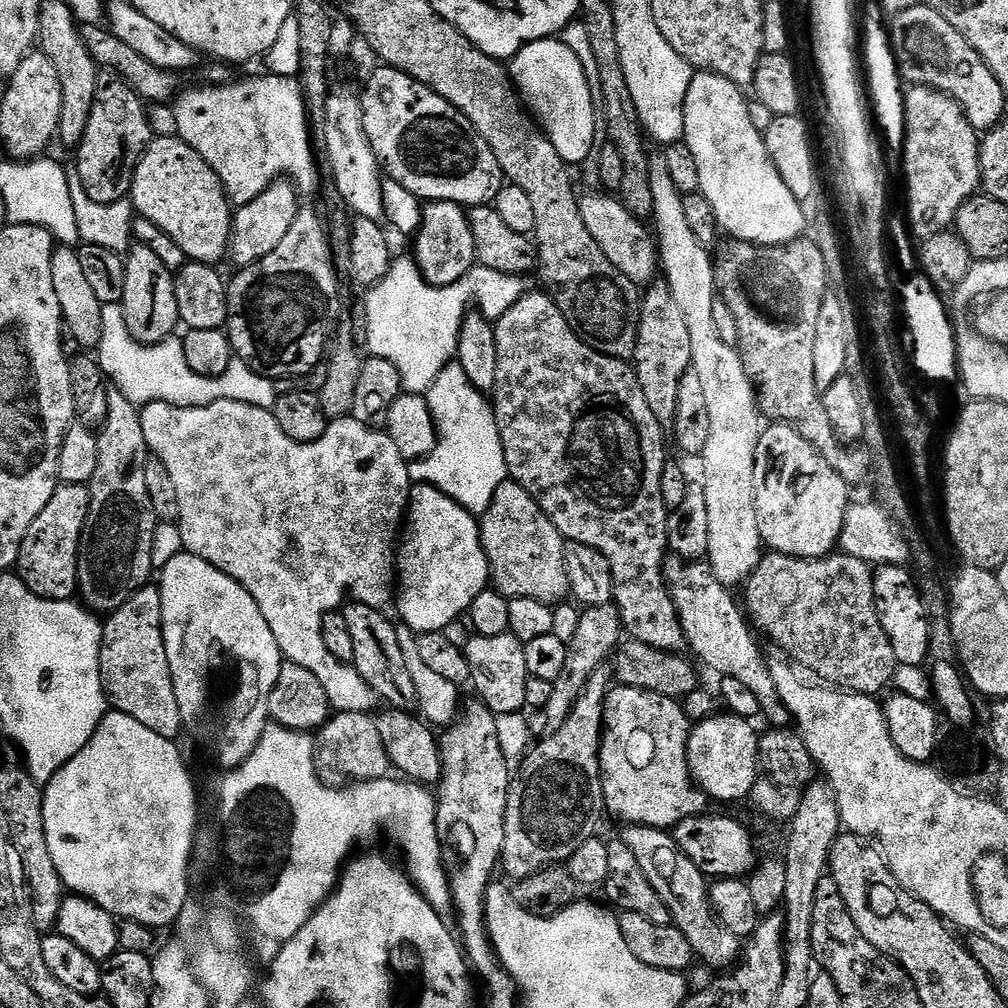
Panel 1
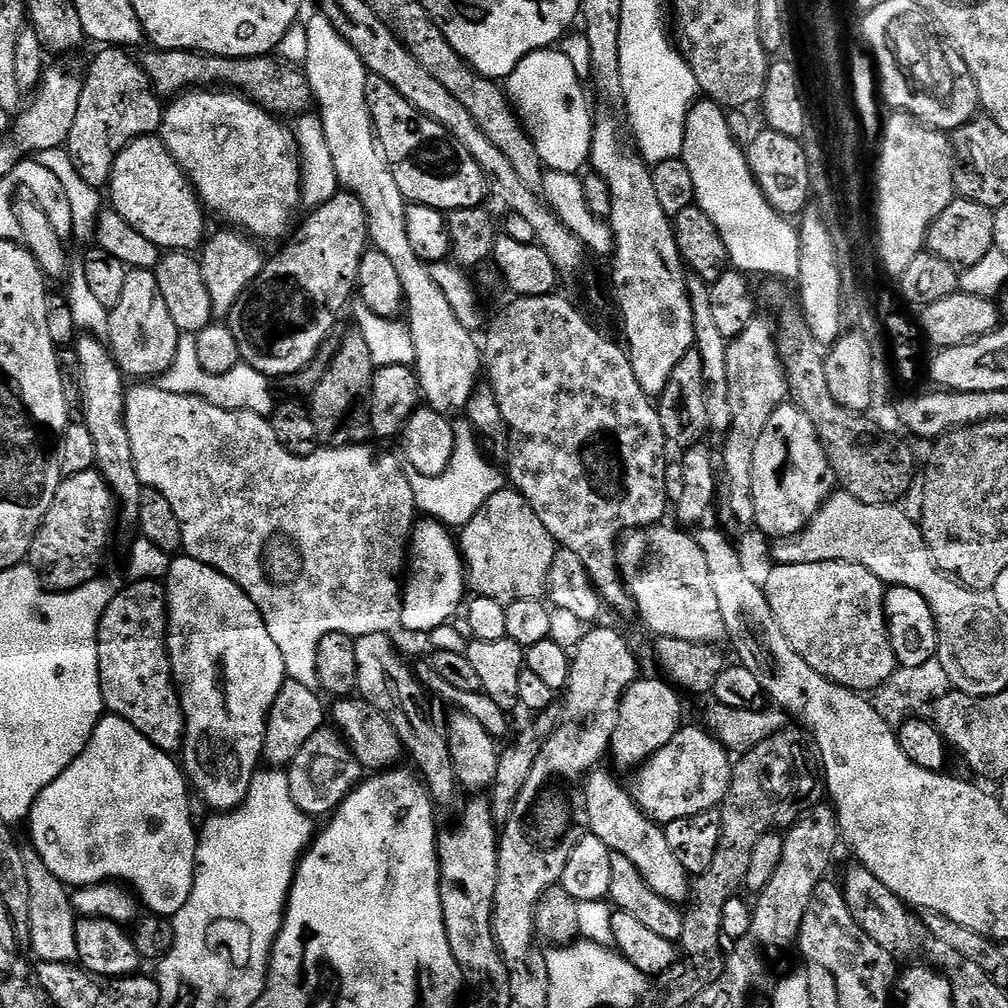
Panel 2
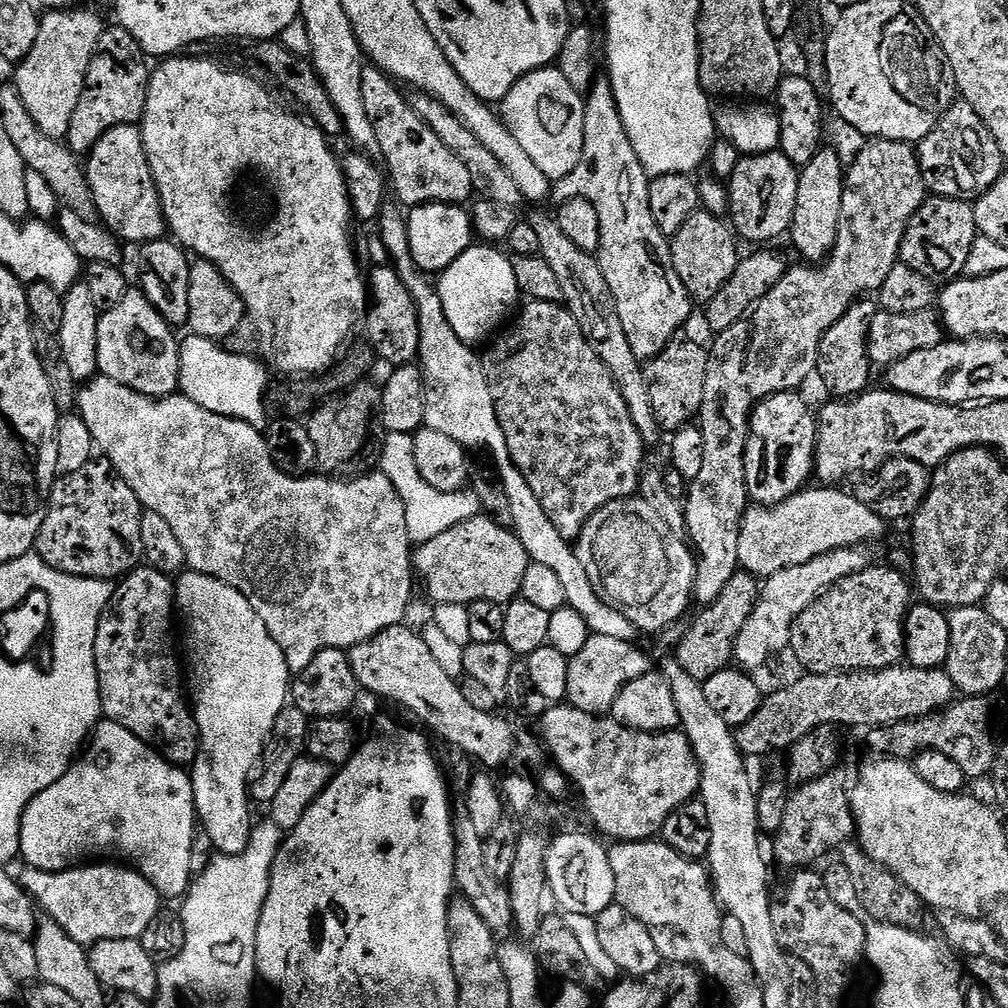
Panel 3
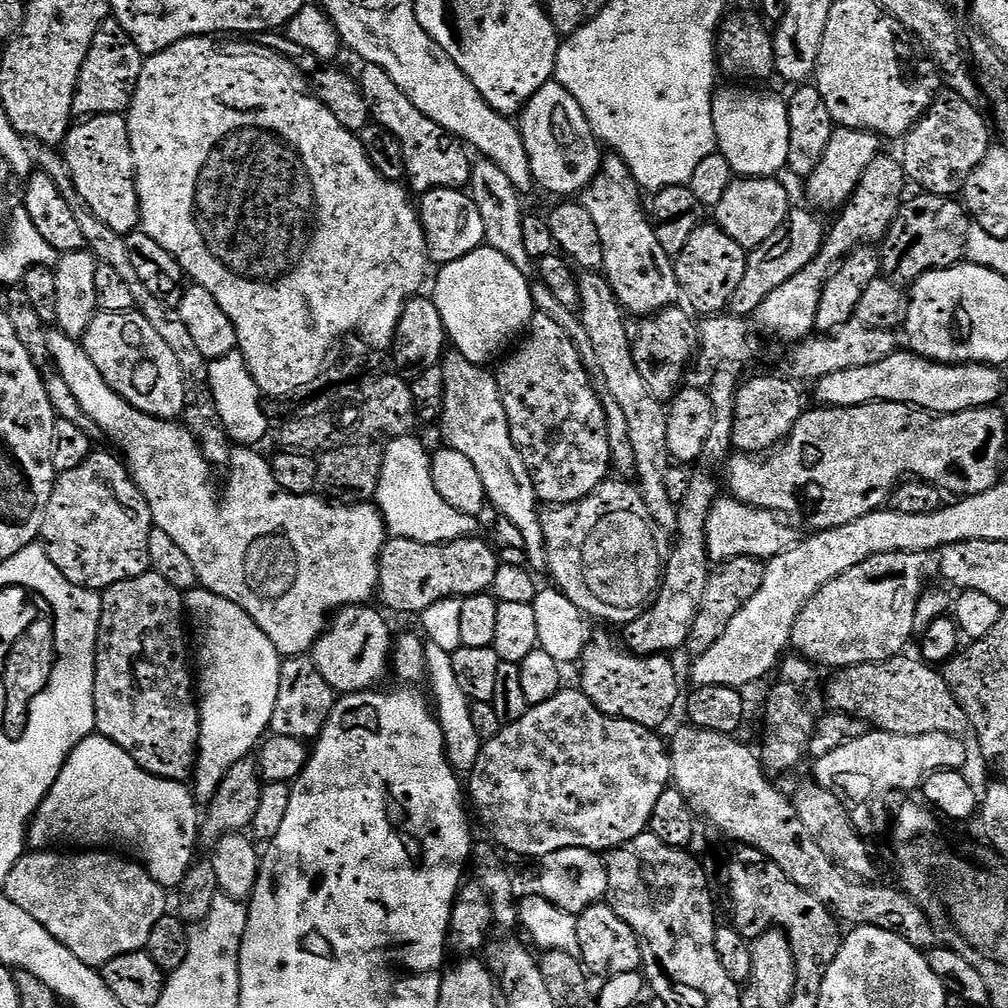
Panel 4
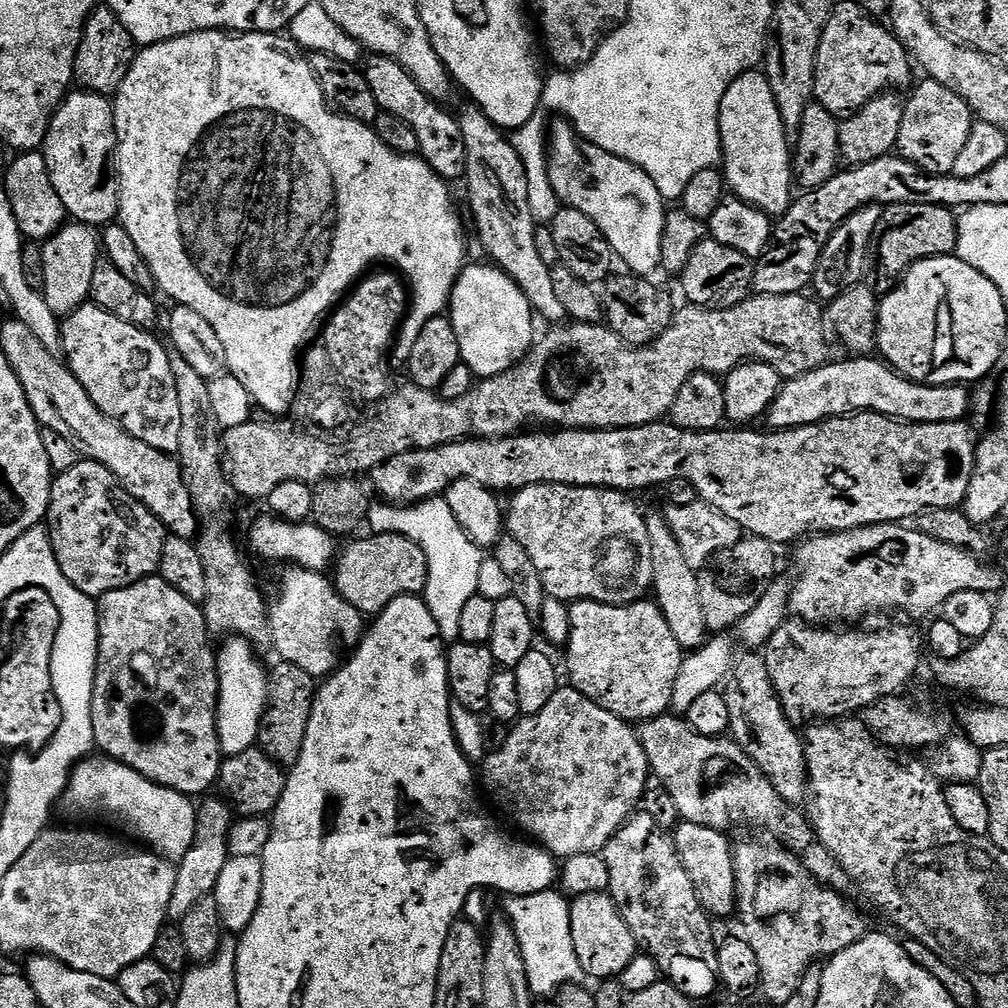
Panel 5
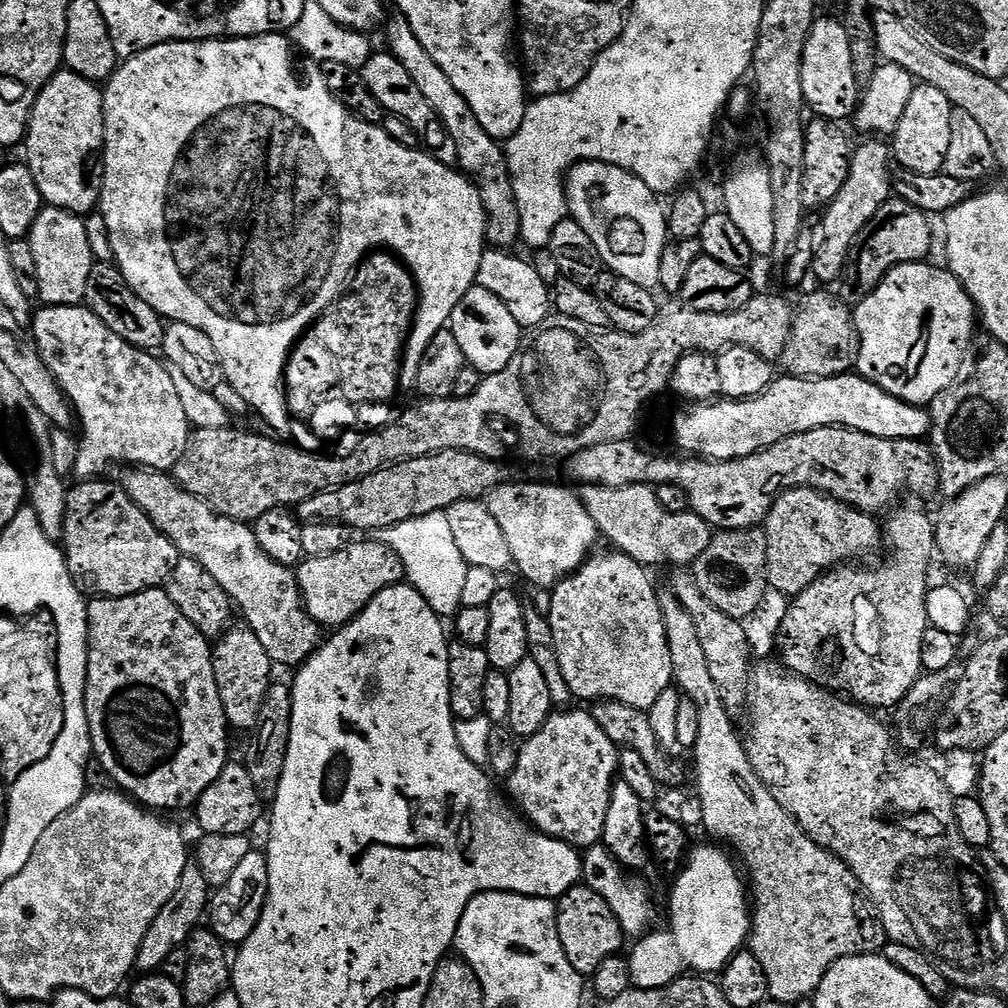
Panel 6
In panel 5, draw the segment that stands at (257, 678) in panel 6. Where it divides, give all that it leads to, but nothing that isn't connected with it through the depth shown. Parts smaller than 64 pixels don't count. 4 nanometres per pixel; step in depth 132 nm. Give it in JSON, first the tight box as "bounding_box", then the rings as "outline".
{"bounding_box":[169,353,270,644],"outline":[[[171,353],[169,362],[177,387],[178,410],[181,411],[181,433],[175,455],[183,484],[191,496],[192,508],[200,519],[195,545],[205,571],[205,593],[200,604],[208,633],[219,638],[239,638],[252,644],[265,643],[270,636],[268,604],[266,600],[262,601],[261,594],[252,585],[250,572],[230,536],[232,520],[225,509],[234,493],[224,472],[220,430],[211,416],[208,383],[186,364],[181,355]]]}

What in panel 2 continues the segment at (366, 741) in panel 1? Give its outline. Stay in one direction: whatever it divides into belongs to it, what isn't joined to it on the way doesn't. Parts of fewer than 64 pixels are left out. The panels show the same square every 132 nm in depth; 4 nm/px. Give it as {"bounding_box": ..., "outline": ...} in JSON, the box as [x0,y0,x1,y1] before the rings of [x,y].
{"bounding_box":[286,730,366,818],"outline":[[[321,730],[306,741],[302,750],[298,750],[291,764],[287,765],[286,771],[290,782],[290,794],[296,799],[297,806],[308,816],[319,818],[335,812],[336,807],[360,783],[366,769],[348,749],[348,743],[339,732]]]}

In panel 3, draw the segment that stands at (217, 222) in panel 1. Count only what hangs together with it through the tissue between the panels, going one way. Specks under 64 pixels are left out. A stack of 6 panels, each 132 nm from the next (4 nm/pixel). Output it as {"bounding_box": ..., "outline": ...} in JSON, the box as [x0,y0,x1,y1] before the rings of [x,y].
{"bounding_box":[86,124,165,246],"outline":[[[123,124],[107,132],[87,155],[86,171],[99,219],[111,228],[121,241],[129,240],[130,243],[136,244],[135,246],[143,246],[151,240],[165,239],[164,207],[156,189],[156,179],[153,178],[150,170],[150,162],[144,149],[144,139],[137,125]]]}

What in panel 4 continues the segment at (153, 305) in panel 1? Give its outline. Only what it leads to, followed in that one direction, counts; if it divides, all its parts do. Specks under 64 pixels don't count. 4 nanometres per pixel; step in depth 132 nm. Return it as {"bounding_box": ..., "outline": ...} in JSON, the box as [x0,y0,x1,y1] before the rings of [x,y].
{"bounding_box":[83,311,186,421],"outline":[[[97,311],[94,322],[86,330],[83,341],[86,354],[94,366],[98,366],[98,374],[106,378],[106,382],[124,399],[138,410],[150,414],[159,420],[179,421],[184,415],[186,388],[183,385],[182,368],[175,354],[166,346],[166,341],[154,330],[150,323],[138,311],[102,312]]]}

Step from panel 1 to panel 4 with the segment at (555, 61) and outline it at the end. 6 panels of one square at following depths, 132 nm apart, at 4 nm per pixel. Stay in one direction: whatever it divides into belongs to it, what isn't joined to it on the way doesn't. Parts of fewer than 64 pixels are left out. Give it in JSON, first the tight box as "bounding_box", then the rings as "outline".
{"bounding_box":[518,82,601,198],"outline":[[[549,82],[546,86],[542,86],[542,90],[538,90],[538,94],[534,94],[534,98],[530,98],[530,102],[525,106],[523,112],[519,113],[518,127],[522,134],[522,142],[526,142],[526,154],[530,154],[533,181],[539,187],[541,184],[546,191],[560,196],[556,198],[572,198],[575,197],[572,196],[575,192],[576,195],[583,193],[584,189],[592,183],[592,179],[600,172],[601,145],[592,132],[592,127],[582,106],[578,106],[575,98],[561,84]]]}

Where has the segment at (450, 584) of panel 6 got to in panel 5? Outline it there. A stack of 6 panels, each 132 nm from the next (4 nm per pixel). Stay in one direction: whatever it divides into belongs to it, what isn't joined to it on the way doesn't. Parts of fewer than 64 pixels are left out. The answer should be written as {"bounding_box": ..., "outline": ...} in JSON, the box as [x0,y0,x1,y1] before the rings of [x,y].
{"bounding_box":[367,499,486,641],"outline":[[[447,499],[423,500],[420,504],[407,506],[376,502],[368,509],[367,523],[372,524],[373,533],[389,532],[395,536],[405,536],[420,547],[426,565],[422,599],[440,631],[441,641],[459,641],[458,617],[461,616],[466,602],[477,595],[478,566],[482,566],[486,556],[458,526]]]}

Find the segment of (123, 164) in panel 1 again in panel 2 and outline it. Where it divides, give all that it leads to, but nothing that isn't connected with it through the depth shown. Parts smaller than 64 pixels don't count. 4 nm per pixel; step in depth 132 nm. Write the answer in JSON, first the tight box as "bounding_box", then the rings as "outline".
{"bounding_box":[66,46,165,190],"outline":[[[104,46],[97,52],[100,53],[93,58],[88,73],[82,76],[82,98],[78,98],[78,114],[74,117],[74,130],[70,130],[66,149],[82,181],[100,190],[111,181],[114,162],[127,144],[143,136],[159,133],[160,123],[164,121],[165,105],[152,89],[150,78],[146,78],[137,57],[131,51]]]}

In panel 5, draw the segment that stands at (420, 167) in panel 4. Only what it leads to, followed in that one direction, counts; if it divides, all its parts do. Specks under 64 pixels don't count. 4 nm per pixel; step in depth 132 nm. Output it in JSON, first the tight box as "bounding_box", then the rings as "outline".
{"bounding_box":[363,55,464,181],"outline":[[[373,55],[371,59],[368,68],[363,69],[363,74],[370,86],[370,94],[374,94],[374,102],[381,112],[389,112],[391,116],[397,116],[411,126],[418,138],[420,159],[425,160],[441,180],[459,181],[464,174],[464,143],[457,119],[424,93],[418,82],[414,82],[412,75],[397,60],[378,55]]]}

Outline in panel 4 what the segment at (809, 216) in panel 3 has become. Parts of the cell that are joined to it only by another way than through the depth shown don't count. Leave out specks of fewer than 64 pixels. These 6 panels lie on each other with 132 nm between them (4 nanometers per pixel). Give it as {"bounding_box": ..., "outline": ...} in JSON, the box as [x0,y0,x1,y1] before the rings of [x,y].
{"bounding_box":[806,127,882,213],"outline":[[[837,127],[833,130],[830,134],[830,143],[822,153],[822,162],[818,162],[814,174],[806,177],[809,200],[807,203],[821,213],[839,213],[855,194],[862,174],[866,174],[866,166],[870,166],[870,162],[874,162],[874,158],[881,155],[880,144],[882,144],[881,137],[875,132],[868,132],[865,128]]]}

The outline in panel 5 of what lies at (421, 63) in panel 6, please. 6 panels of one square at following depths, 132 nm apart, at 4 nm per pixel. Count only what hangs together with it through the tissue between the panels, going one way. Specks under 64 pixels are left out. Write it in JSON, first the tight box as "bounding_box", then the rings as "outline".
{"bounding_box":[458,110,568,326],"outline":[[[478,110],[464,112],[458,116],[462,142],[464,143],[464,174],[463,183],[468,183],[468,204],[472,207],[472,216],[476,219],[476,232],[480,235],[480,244],[488,251],[487,259],[495,267],[503,270],[511,280],[522,290],[522,294],[528,299],[533,313],[540,316],[552,326],[560,326],[568,320],[566,310],[562,310],[562,302],[558,302],[558,294],[554,294],[554,282],[552,281],[552,268],[549,261],[539,253],[536,244],[536,232],[538,226],[530,214],[528,195],[526,194],[526,180],[524,168],[520,165],[515,150],[512,148],[511,139],[506,138],[505,133],[496,125],[491,124]]]}

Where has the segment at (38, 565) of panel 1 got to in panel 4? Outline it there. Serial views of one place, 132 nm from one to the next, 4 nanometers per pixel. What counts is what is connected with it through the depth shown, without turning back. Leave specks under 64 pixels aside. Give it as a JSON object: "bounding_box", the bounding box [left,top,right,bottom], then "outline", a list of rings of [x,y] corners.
{"bounding_box":[40,451,153,593],"outline":[[[93,451],[88,460],[74,470],[66,470],[56,477],[50,502],[46,506],[46,518],[42,522],[40,540],[54,566],[68,581],[79,588],[103,593],[104,589],[123,580],[138,578],[150,568],[150,534],[153,530],[152,515],[146,498],[132,481],[127,467],[115,455]]]}

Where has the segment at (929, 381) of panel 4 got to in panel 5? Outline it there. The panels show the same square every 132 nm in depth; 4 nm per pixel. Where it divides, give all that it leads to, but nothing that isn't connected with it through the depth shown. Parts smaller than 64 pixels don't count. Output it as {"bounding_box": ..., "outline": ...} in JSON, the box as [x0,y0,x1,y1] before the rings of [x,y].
{"bounding_box":[766,358,970,430],"outline":[[[848,358],[823,364],[813,372],[807,372],[787,381],[781,387],[780,393],[768,408],[766,421],[768,428],[783,430],[786,428],[801,428],[807,424],[817,424],[829,420],[831,416],[847,416],[857,412],[876,412],[881,416],[891,417],[893,420],[910,424],[950,424],[960,422],[970,412],[970,392],[964,386],[931,386],[929,384],[914,384],[911,380],[904,379],[899,372],[892,371],[887,364],[873,358]]]}

